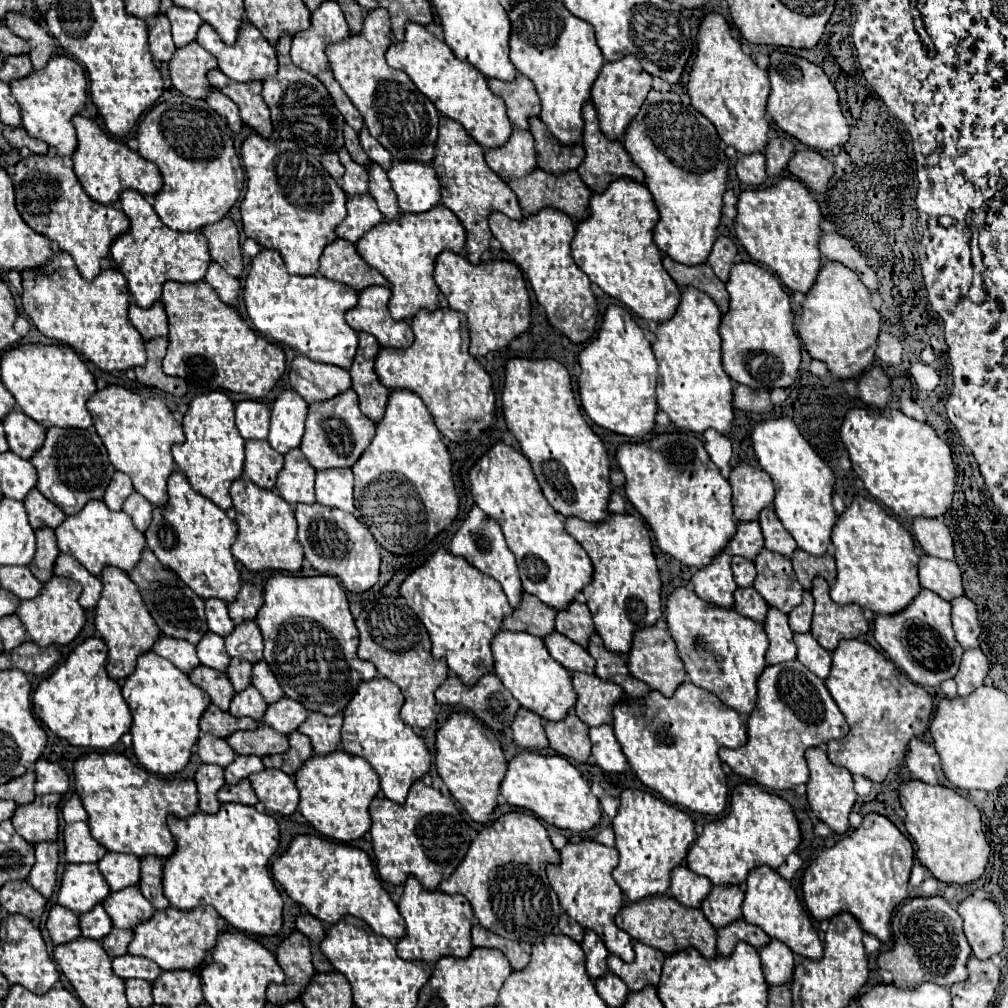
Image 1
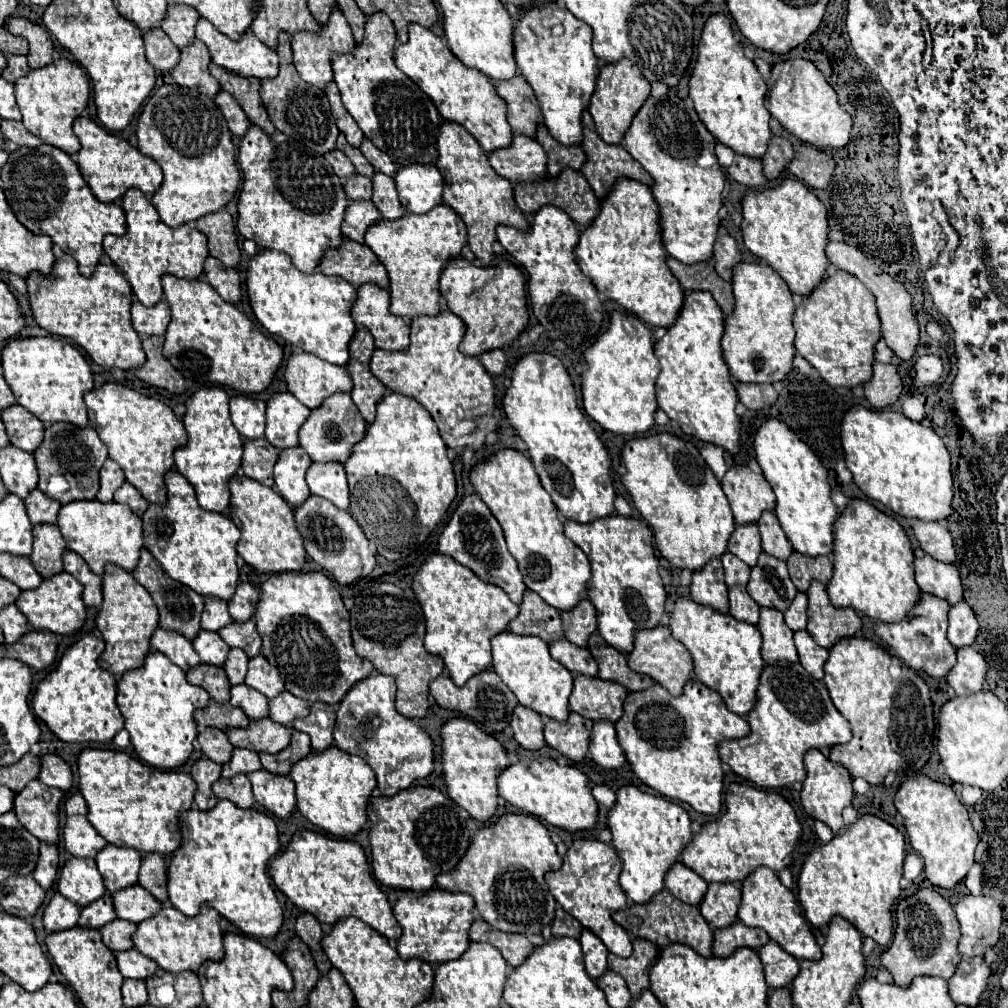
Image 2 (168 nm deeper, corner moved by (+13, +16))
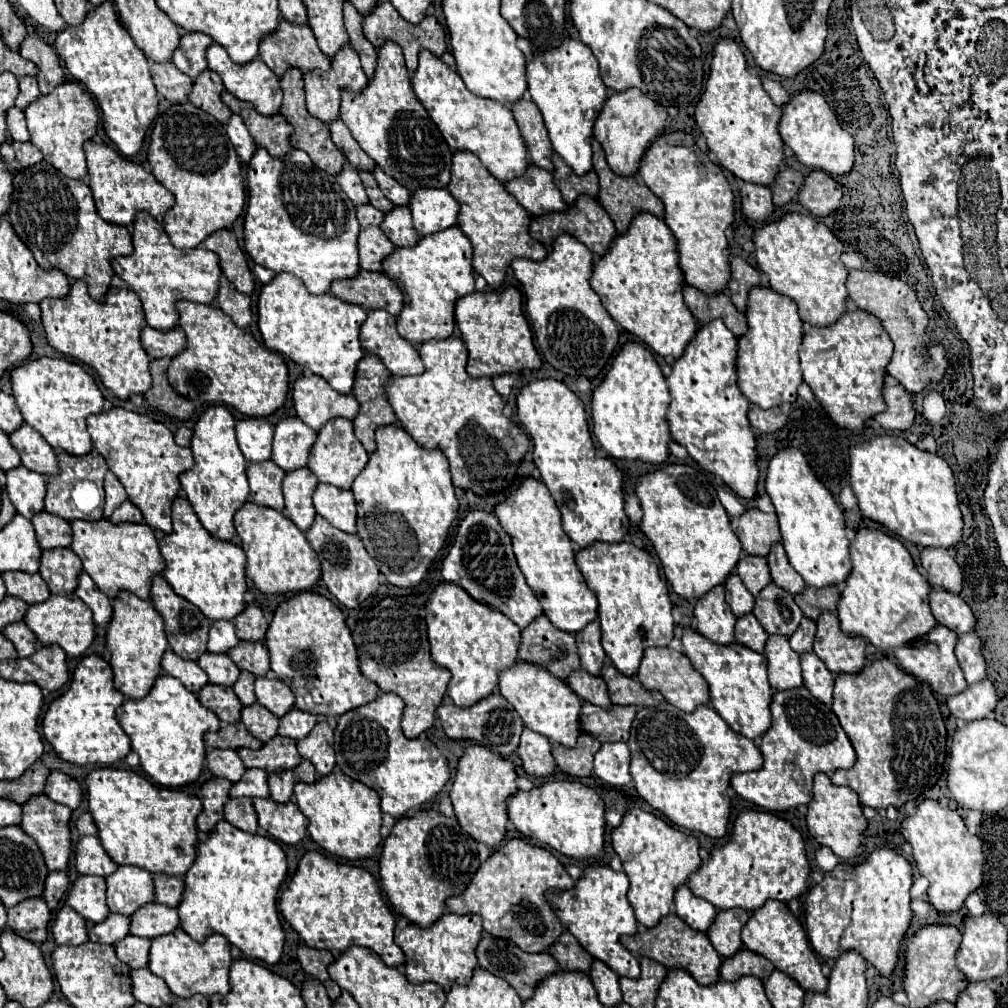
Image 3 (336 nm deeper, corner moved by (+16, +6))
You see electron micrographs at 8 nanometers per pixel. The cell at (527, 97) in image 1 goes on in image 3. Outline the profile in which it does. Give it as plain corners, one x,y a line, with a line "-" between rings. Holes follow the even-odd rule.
522,98
520,102
514,102
510,106
510,110
518,122
518,128
520,128
524,142
526,142
526,150
528,150
532,164
536,164
544,170
552,170
554,168
550,162
552,146
550,146
548,132
542,122
542,114
540,114
538,106
532,100

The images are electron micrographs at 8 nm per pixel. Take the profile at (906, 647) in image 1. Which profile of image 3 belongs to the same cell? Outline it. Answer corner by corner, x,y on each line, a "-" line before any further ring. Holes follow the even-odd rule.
936,624
920,642
914,642
912,646
898,646
896,650
892,650
892,654
908,674
928,682
934,692
942,696
952,696
962,692
968,686
958,666
958,660
954,656
954,644
956,644
956,634
952,634
952,630
948,630
946,626

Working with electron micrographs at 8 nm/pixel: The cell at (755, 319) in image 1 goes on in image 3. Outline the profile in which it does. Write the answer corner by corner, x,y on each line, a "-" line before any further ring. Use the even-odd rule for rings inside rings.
754,286
748,292
748,306
746,306
746,320
748,332
738,338
738,354
736,354
736,374
738,374
738,388
740,392
760,408
780,406
782,402
796,400
796,388
802,382
802,372
798,364
798,348
802,342
802,320
798,316
798,308
786,296
780,296
770,286

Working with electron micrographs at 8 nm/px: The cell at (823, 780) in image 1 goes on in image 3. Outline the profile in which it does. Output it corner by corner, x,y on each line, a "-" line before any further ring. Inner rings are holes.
816,774
816,778
814,778
814,796
812,796
812,802
808,804
806,822
808,822
810,834
822,846
828,846
838,858
852,860
858,854
858,846
862,844
860,834
866,830
866,818
860,810
858,796
852,788
836,786
836,784
830,782
830,778
826,774

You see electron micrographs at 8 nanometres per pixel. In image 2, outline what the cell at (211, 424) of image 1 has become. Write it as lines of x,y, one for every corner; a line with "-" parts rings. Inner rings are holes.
203,388
187,402
187,414
183,418
187,430
187,446
175,450
177,470
193,484
199,506
209,512
223,512
229,508
229,480
241,466
243,438
235,432
229,418
229,396
223,388

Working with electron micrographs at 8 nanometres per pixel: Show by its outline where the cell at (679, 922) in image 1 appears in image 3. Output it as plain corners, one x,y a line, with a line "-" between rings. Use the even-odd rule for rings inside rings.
676,914
664,916
656,928
642,928
638,934
632,936
620,936
620,942
636,956
636,958
650,958
660,962
666,968
684,968
688,970
698,984
712,984
718,980
718,966
722,962
722,956
712,948
708,936
704,932
692,930
682,918

